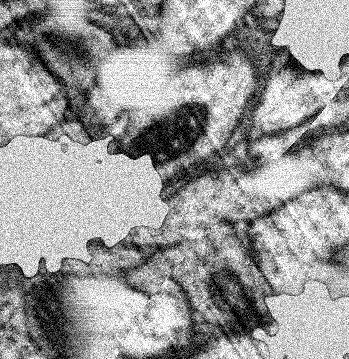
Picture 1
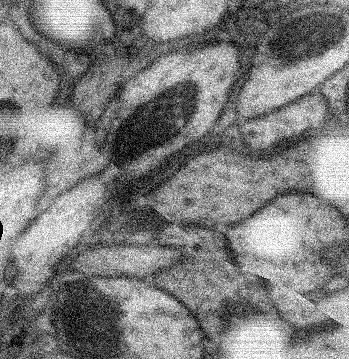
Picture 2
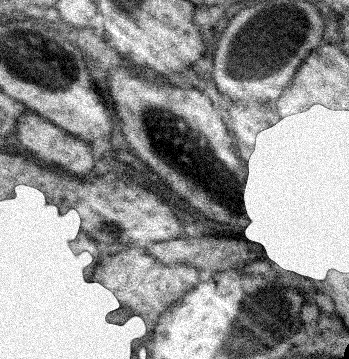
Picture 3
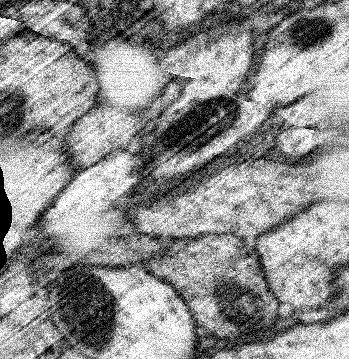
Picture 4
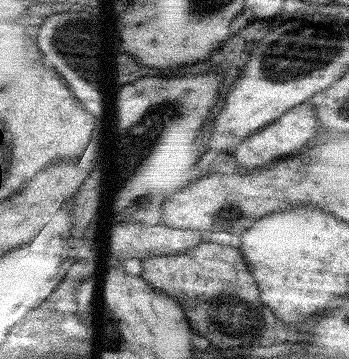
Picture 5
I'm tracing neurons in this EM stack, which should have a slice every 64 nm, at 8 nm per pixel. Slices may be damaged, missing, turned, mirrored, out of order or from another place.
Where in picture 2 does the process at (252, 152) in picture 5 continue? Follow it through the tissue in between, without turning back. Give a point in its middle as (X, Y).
(261, 134)

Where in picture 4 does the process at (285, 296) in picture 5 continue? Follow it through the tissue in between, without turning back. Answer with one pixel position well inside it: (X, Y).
(301, 257)

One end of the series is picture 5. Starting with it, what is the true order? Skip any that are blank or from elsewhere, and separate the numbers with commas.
5, 3, 2, 1, 4

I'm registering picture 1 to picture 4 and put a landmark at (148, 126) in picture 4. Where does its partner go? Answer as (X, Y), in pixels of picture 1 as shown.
(119, 132)

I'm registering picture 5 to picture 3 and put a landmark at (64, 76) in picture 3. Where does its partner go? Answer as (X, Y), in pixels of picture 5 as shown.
(276, 63)

